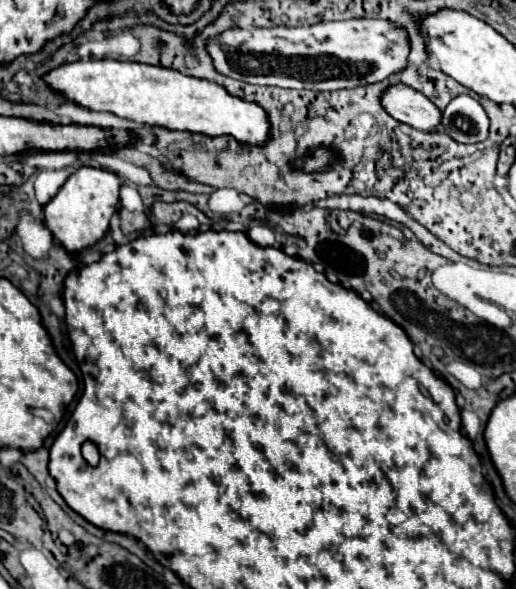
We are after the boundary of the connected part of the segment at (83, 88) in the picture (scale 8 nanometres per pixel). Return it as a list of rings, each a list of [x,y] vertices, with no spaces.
[[[109,58],[79,60],[51,70],[45,74],[45,82],[53,90],[63,92],[67,100],[75,104],[81,104],[95,112],[111,112],[119,118],[127,118],[139,124],[199,132],[207,136],[231,134],[241,144],[253,146],[261,146],[269,138],[271,126],[261,106],[227,94],[227,90],[219,84],[185,76],[177,70]]]

